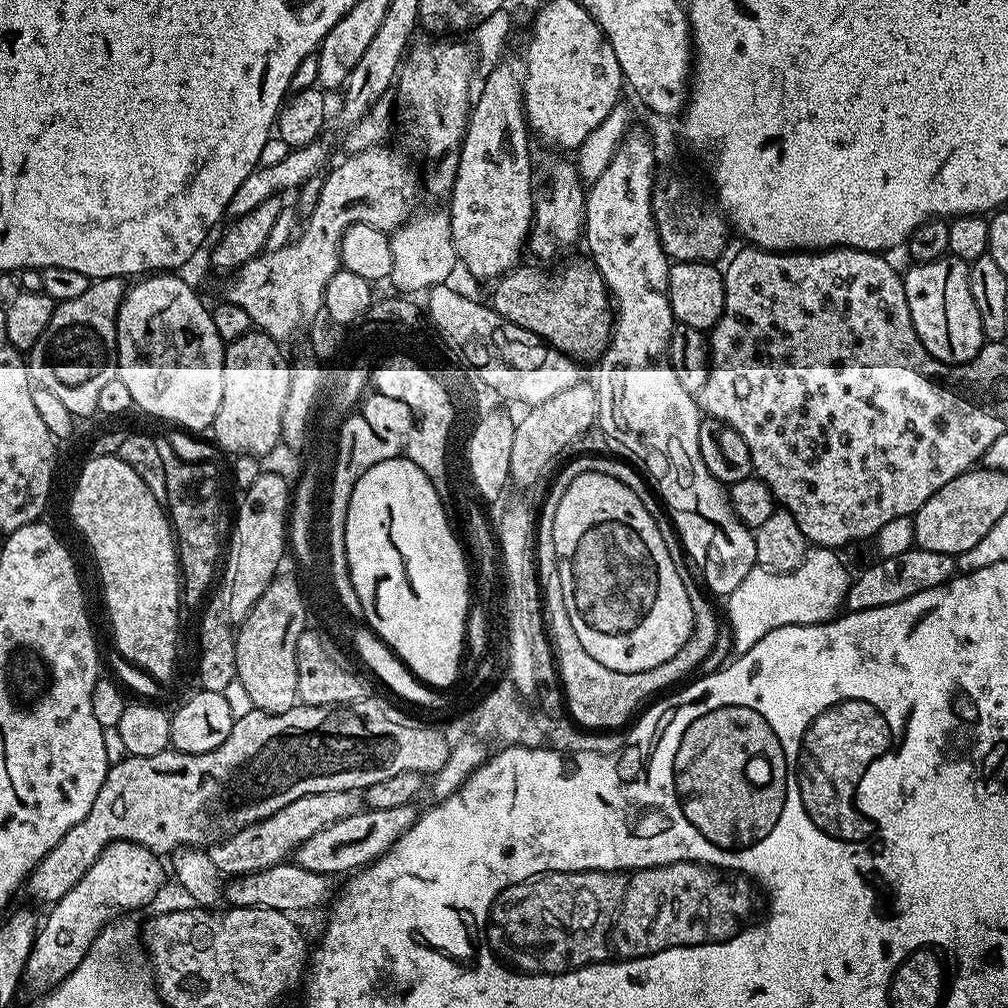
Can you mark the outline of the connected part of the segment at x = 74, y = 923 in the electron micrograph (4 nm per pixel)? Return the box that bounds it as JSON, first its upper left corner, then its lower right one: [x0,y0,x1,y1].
[23,840,164,990]

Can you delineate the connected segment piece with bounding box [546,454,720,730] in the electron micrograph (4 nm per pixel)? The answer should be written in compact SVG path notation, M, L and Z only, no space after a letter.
M608 454L577 455L557 474L556 480L560 483L560 486L566 486L570 482L574 482L574 478L578 478L583 472L601 472L610 478L618 478L618 482L630 486L630 490L634 490L634 494L638 494L638 502L642 502L642 506L646 506L646 510L650 510L650 514L658 526L658 534L662 534L662 542L666 542L666 550L670 550L670 558L674 558L674 570L678 570L678 578L682 578L682 582L686 586L686 594L690 598L690 606L694 610L694 622L696 625L692 627L692 633L686 642L686 646L682 646L682 650L678 650L678 654L674 654L674 658L670 658L670 662L662 662L662 666L654 666L654 670L642 670L634 674L626 674L618 670L610 670L610 666L602 666L602 662L598 662L594 658L590 658L590 654L586 654L585 648L582 647L582 642L578 642L578 634L574 634L574 626L570 626L570 614L566 610L566 602L562 598L562 594L559 590L552 590L550 594L548 592L546 596L546 632L548 630L548 636L552 639L552 652L556 655L556 668L560 671L560 682L558 681L558 684L563 691L563 702L566 705L567 715L584 730L595 730L594 728L620 728L624 723L627 725L629 721L645 707L643 704L646 703L651 696L656 696L659 692L664 691L664 693L667 693L669 691L667 688L670 687L671 684L677 683L676 685L679 685L681 683L679 680L682 679L683 676L689 675L688 677L691 677L693 675L691 672L711 654L712 647L715 646L716 639L720 636L720 624L716 621L716 612L712 609L711 602L707 600L709 597L706 595L697 573L692 573L692 568L688 565L690 560L685 553L684 545L681 543L680 533L677 532L676 525L673 524L671 516L666 511L665 505L661 503L657 493L653 491L653 489L653 493L648 489L646 482L648 480L639 472L640 477L630 465L624 463L628 462L620 458L613 458Z

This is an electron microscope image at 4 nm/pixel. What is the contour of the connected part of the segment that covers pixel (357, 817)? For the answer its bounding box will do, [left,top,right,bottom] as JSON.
[294,803,418,878]

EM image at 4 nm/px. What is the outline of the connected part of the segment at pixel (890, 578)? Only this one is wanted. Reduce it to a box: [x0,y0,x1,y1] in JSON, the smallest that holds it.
[847,546,957,612]

